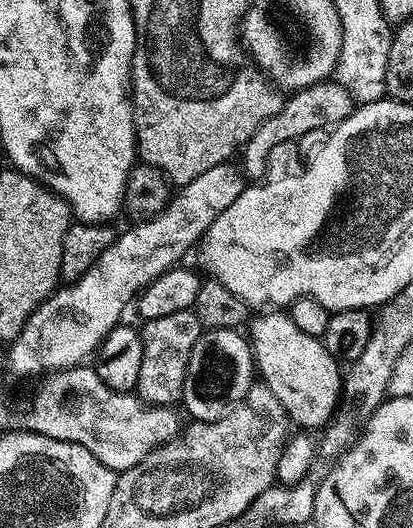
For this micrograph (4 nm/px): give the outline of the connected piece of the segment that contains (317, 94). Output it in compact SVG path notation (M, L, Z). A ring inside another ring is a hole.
M334 81L315 83L312 87L303 87L302 90L288 94L283 100L283 107L249 137L249 141L241 148L243 167L241 171L248 180L259 181L264 178L263 170L267 167L267 158L278 149L282 143L291 143L310 131L319 131L322 127L334 129L341 121L351 116L353 100L342 85Z

